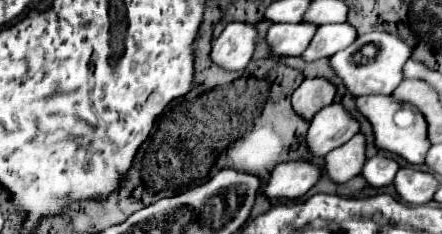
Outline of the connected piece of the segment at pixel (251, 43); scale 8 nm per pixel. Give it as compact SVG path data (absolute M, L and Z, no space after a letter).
M229 23L213 41L211 61L229 71L243 69L255 53L257 35L259 33L253 23Z

